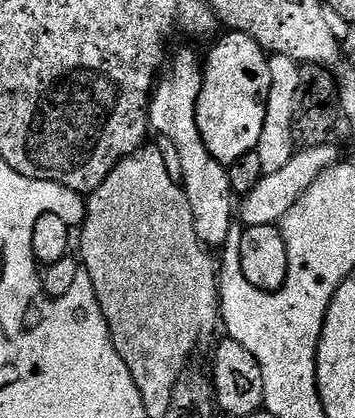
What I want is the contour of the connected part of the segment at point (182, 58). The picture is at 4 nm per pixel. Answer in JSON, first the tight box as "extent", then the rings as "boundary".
{"extent":[148,51,236,249],"boundary":[[[182,51],[169,64],[168,70],[161,76],[150,97],[148,123],[159,136],[168,137],[180,153],[183,177],[180,180],[182,190],[188,197],[192,209],[192,221],[196,225],[196,237],[208,249],[222,247],[230,239],[230,230],[236,223],[236,196],[230,184],[227,164],[216,161],[200,137],[200,125],[196,125],[196,109],[202,88],[203,64],[200,55],[194,51]]]}

